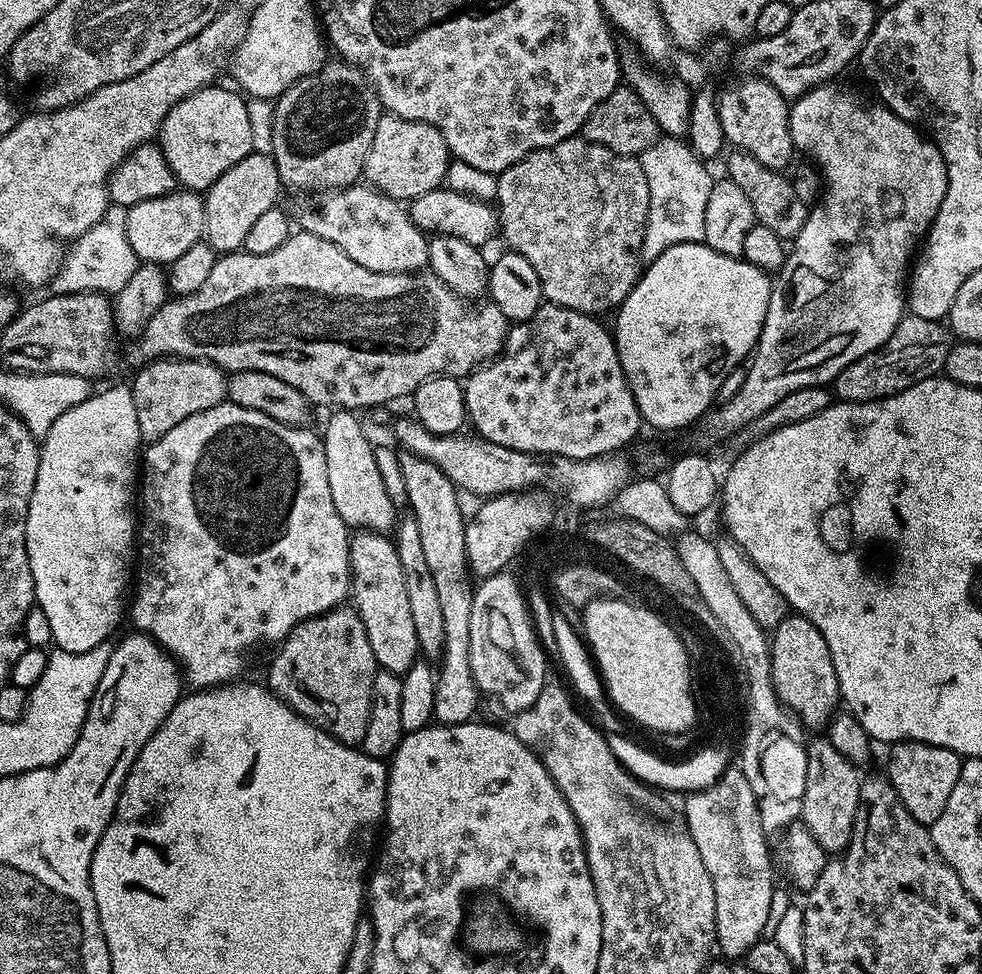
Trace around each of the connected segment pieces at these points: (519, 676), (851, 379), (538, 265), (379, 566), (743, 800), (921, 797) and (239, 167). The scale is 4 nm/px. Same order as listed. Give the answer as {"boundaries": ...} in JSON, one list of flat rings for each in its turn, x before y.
{"boundaries":[[[508,570,495,572,475,585,470,608,470,670,474,670,474,682,485,697,493,696,509,714,515,714,526,711,544,689,548,664,544,661,546,653,532,623,525,589,510,573]],[[908,314,898,322,894,334,890,334,881,348,858,358,846,370,837,374,834,381,834,392,841,401,850,404,861,404,867,400,880,400,892,396,895,392,906,390,920,380,928,380,943,369,946,354,950,354,954,343,951,331,939,320,927,320]],[[573,138,532,152,499,173,497,180,499,231,502,236,504,232,505,245,534,266,545,301,589,314,619,309,642,272,640,251,650,210,650,186,639,159]],[[360,530,351,537,348,549,352,567,350,600,366,626,377,669,402,677,417,662,421,651,396,545,383,532]],[[729,766,720,778,708,789,690,792,683,797,684,816,690,838,694,838,694,846,698,846,698,854,702,854,702,863,706,865,706,874,710,874,710,882,714,882,714,902,716,903,716,943,728,956,743,957,752,946,758,943,766,926,766,918,770,913,772,883,772,856,768,853,769,837,764,835,758,802,754,798,754,790,750,790,750,782,746,782,744,773,739,767]],[[902,740,891,745,892,753,888,756,887,780,892,783,898,798,918,818,918,822,931,826,946,810,946,801,950,799,950,790,960,781,962,757,954,750,934,746,917,740]],[[252,151,242,162,234,162,218,182,208,187,203,193,206,210,206,226,204,234,208,245,217,254,239,252,246,242,246,233,254,227,254,221,266,214,266,210,277,207,276,200,282,193,278,166,274,158,267,152]]]}

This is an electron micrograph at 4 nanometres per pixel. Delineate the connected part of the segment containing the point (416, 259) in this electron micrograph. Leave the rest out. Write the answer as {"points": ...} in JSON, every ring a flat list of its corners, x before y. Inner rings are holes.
{"points":[[364,182,329,191,324,198,320,205,301,210,299,227,303,231,334,242,342,254,354,258,366,270,402,274,428,268,429,237,412,221,409,209,401,201,391,200]]}

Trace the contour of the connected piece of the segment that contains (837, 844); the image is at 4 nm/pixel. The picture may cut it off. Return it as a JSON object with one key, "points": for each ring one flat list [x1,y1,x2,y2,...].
{"points":[[827,738,820,740,809,739,808,765,806,766,806,794,800,811,802,823,805,828,814,834,814,842,822,846,826,854,839,854,848,847,854,818,860,805,860,786,862,776,859,776,857,765,851,764]]}

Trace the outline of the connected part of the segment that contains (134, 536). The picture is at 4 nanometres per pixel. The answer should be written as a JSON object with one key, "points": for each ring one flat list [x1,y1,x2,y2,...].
{"points":[[127,383,99,392,88,396,86,402,78,402,78,406,70,406,70,410,66,410,66,414,62,414,62,418,58,418,54,426,50,426,50,430,42,437,38,478,34,482,34,494,30,494,30,510,26,518,26,554,30,558,36,604,44,611,44,620,48,623,48,632,56,643,55,647,62,652,85,652,105,643,109,639,108,635,119,626,120,619,123,616,125,619,126,597,134,580,134,553,138,548,138,512,132,509,132,503,135,500,137,503,138,500,138,465,142,460,138,410,134,410,134,394]]}

